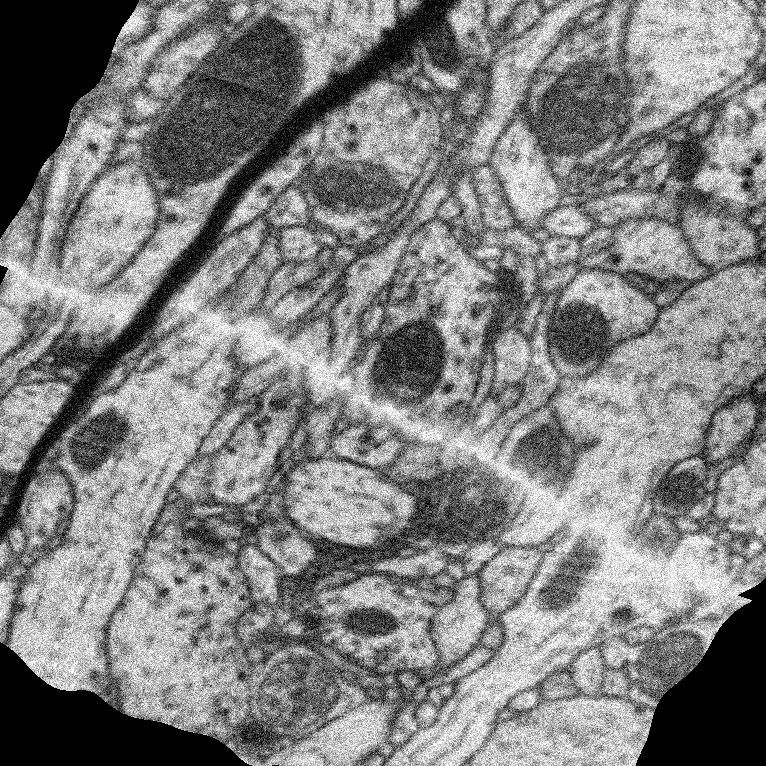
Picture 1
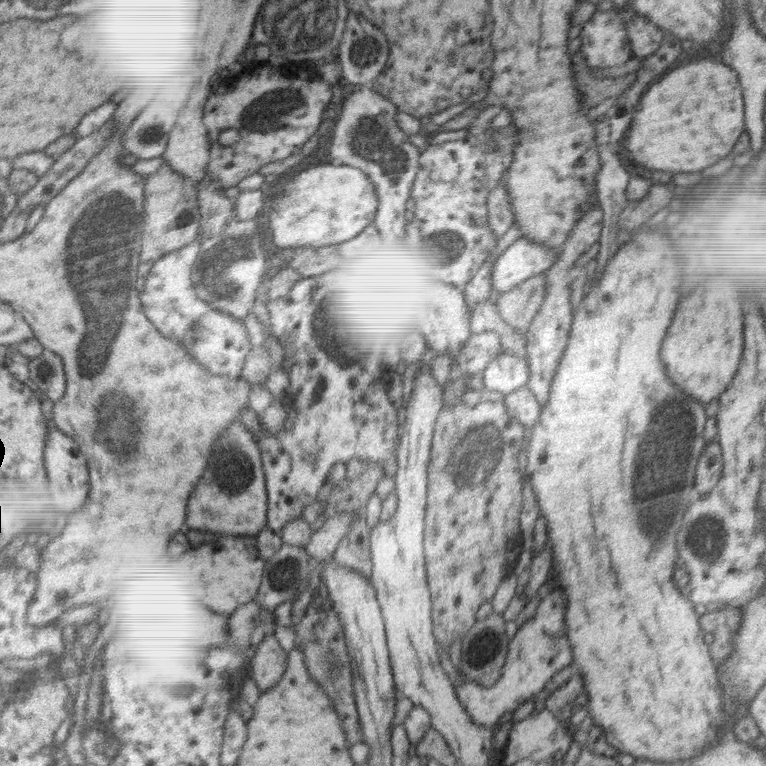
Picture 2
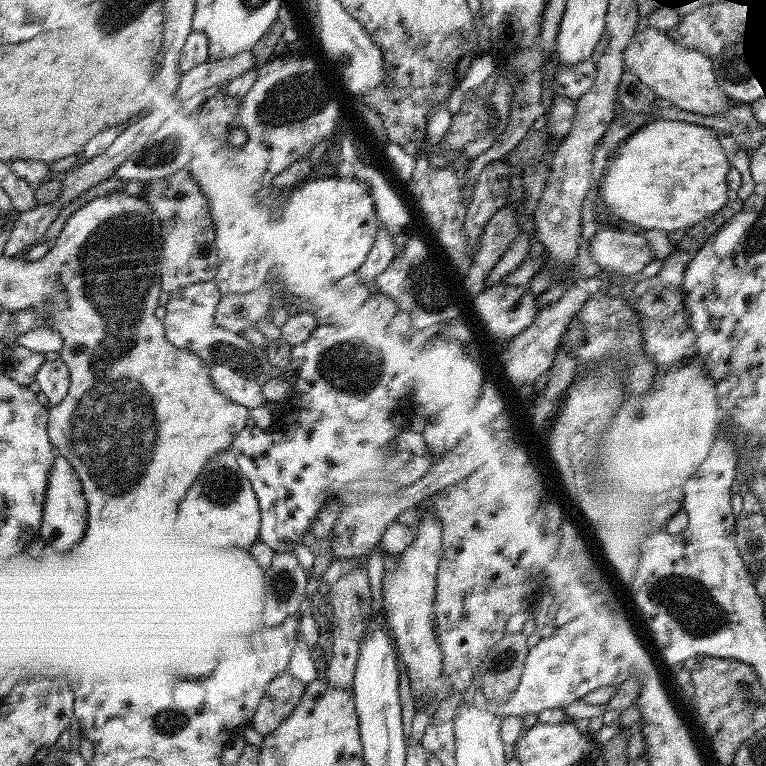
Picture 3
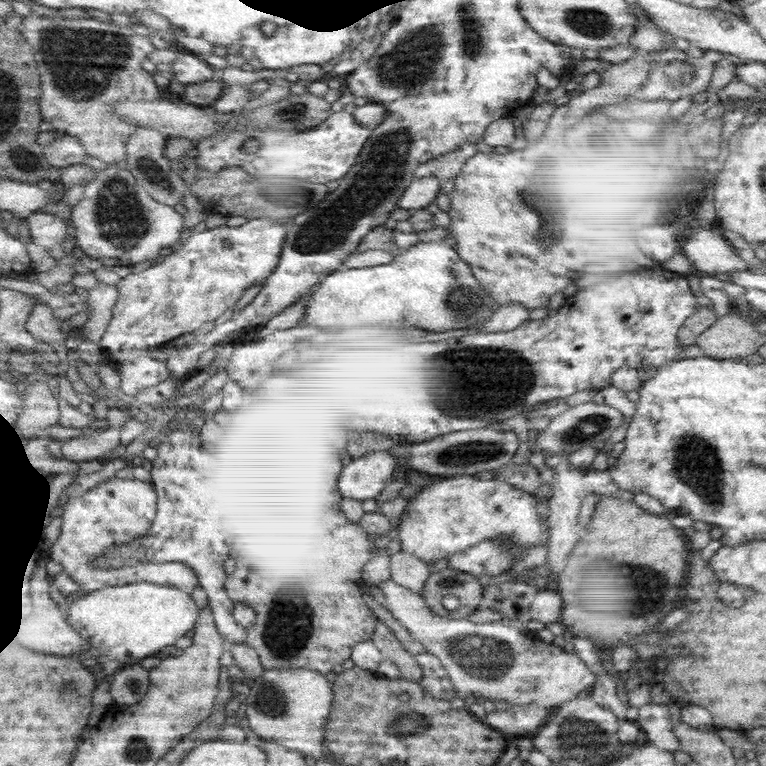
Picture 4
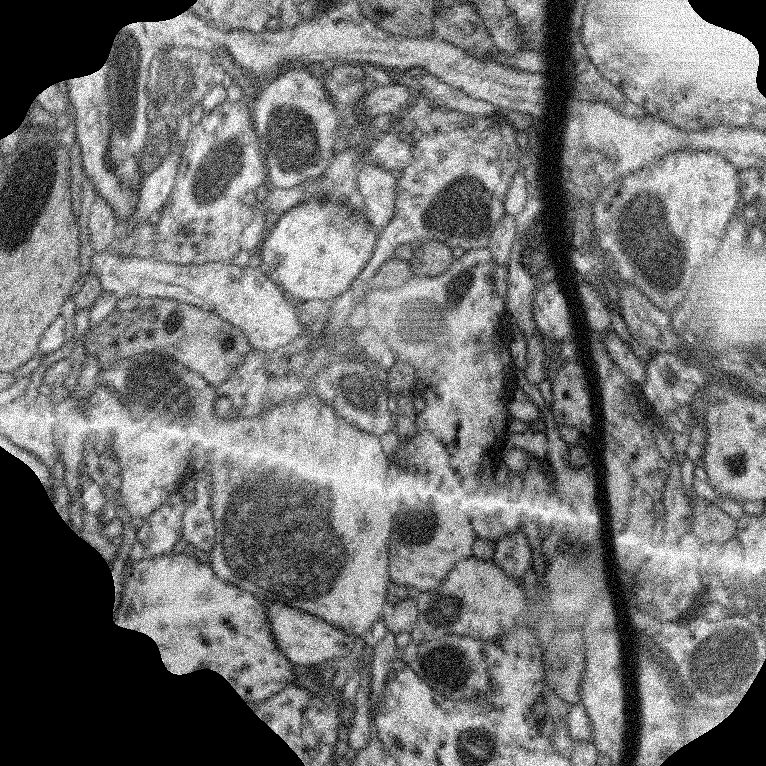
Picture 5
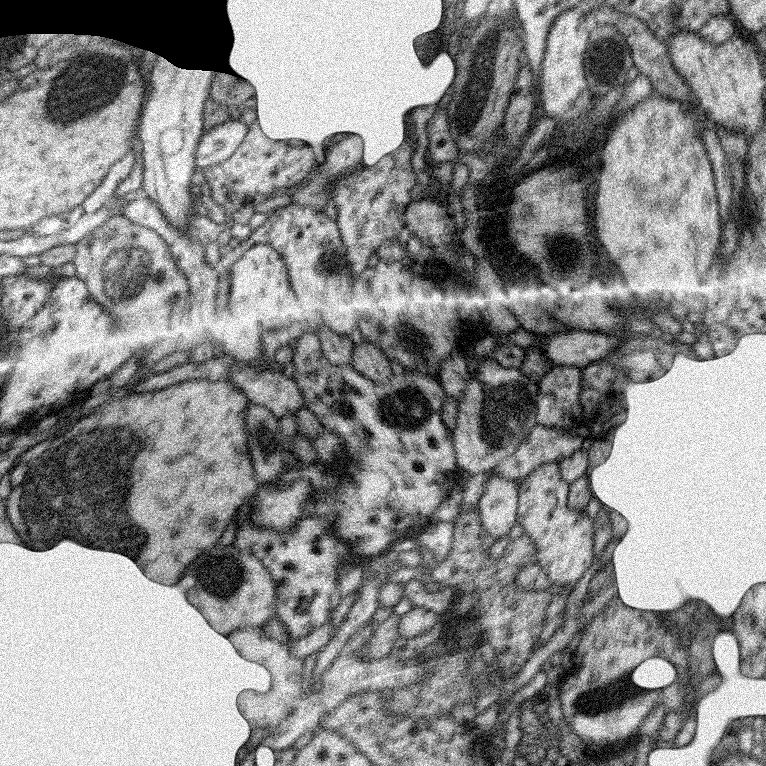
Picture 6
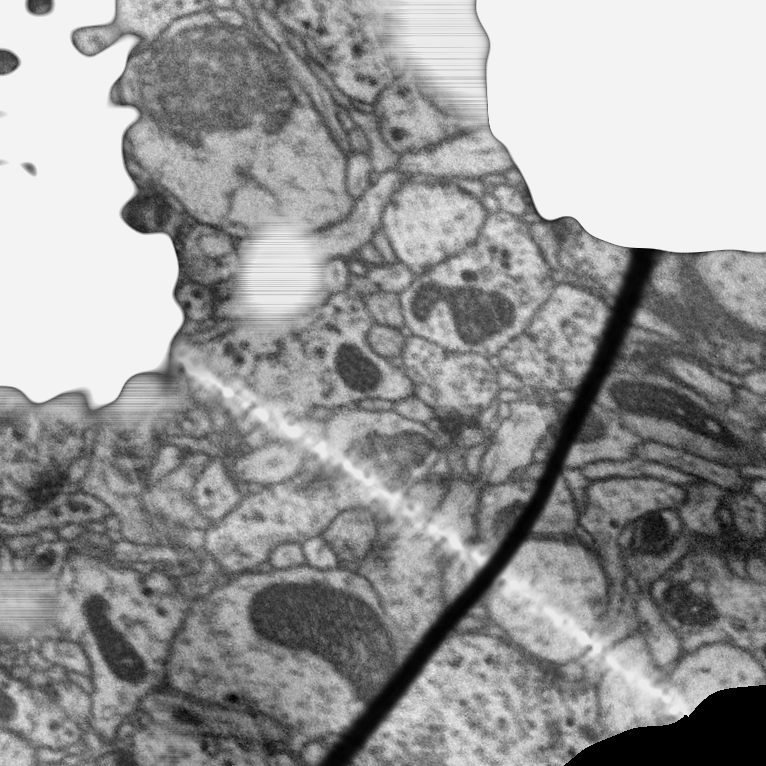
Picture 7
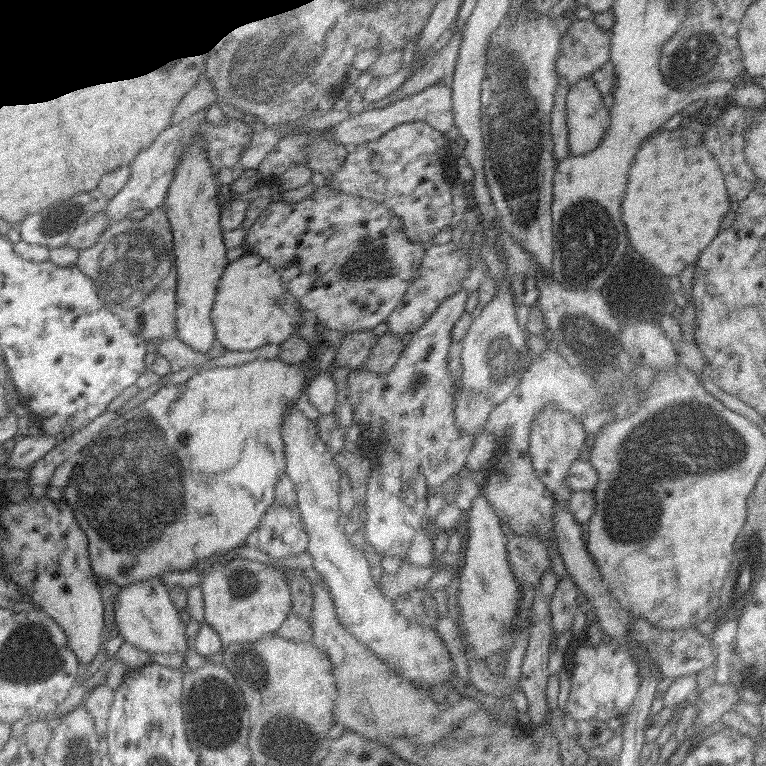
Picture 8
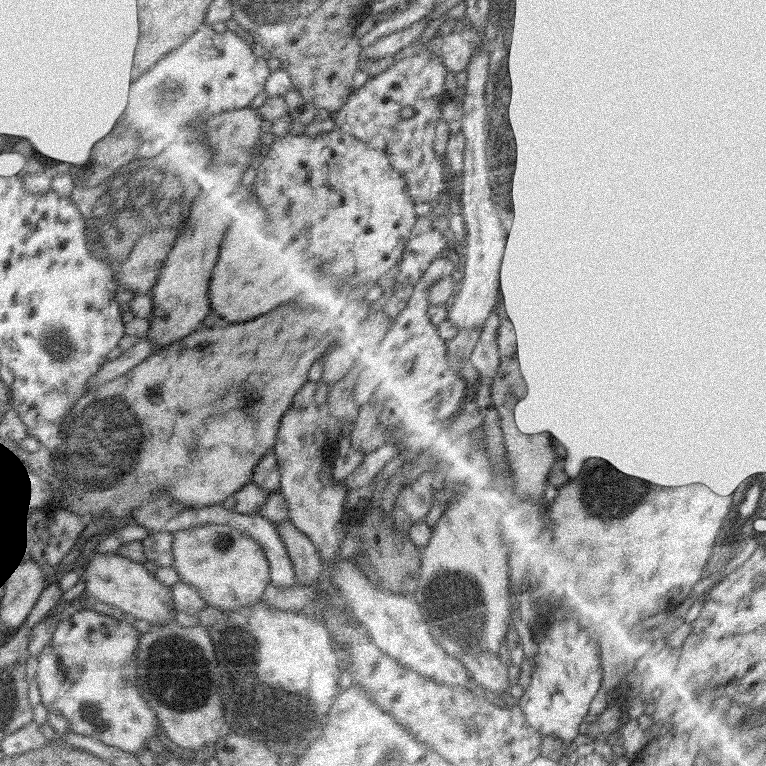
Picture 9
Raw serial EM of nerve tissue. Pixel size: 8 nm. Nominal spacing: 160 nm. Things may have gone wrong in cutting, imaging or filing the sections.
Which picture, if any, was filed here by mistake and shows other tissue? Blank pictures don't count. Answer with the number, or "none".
4

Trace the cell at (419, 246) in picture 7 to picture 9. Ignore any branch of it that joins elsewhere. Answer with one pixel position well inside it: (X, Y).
(263, 272)

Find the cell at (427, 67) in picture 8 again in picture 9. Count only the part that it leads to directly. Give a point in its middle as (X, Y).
(395, 43)

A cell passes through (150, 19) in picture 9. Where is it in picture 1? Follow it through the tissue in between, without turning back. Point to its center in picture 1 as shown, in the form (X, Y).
(594, 764)

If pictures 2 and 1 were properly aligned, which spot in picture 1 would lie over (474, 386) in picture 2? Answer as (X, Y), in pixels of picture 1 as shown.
(324, 243)

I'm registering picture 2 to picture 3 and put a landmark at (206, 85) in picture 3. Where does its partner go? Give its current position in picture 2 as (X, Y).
(195, 92)

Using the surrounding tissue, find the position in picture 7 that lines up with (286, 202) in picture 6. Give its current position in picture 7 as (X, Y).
(543, 260)

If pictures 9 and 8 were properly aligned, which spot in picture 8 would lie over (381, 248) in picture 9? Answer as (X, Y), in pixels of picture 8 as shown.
(382, 285)

